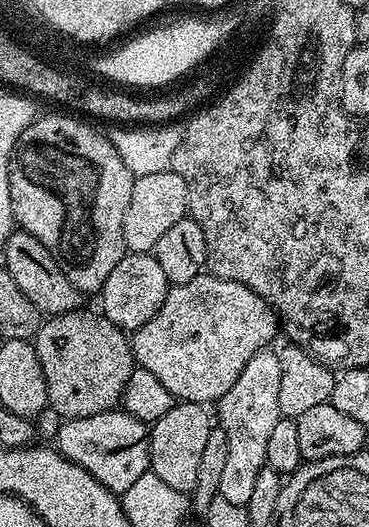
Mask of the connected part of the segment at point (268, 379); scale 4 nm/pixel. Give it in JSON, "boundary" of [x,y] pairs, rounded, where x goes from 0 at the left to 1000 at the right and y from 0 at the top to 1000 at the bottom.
{"boundary":[[[721,666],[686,676],[680,689],[659,696],[648,719],[637,719],[637,734],[585,763],[583,791],[599,797],[591,799],[596,812],[615,825],[615,880],[593,915],[593,937],[623,954],[667,960],[691,909],[721,884],[724,831],[745,803],[764,793],[756,780],[756,676],[748,668]]]}

